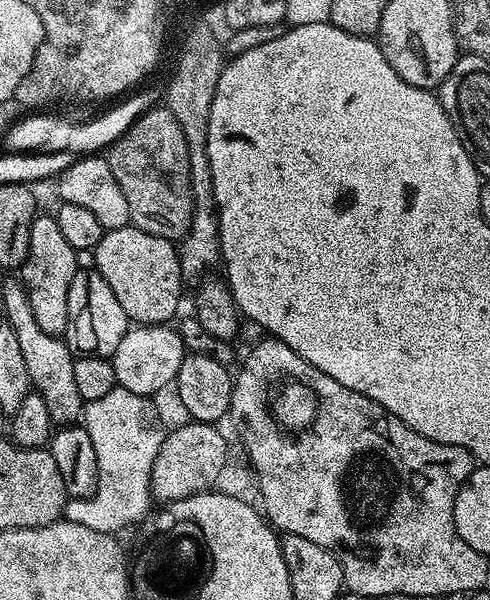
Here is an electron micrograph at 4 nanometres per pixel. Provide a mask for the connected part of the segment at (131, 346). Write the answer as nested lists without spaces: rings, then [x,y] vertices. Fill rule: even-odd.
[[[139,324],[128,329],[127,335],[117,344],[117,352],[110,359],[115,369],[115,380],[129,392],[155,396],[158,390],[172,385],[185,357],[182,337],[165,324]]]

